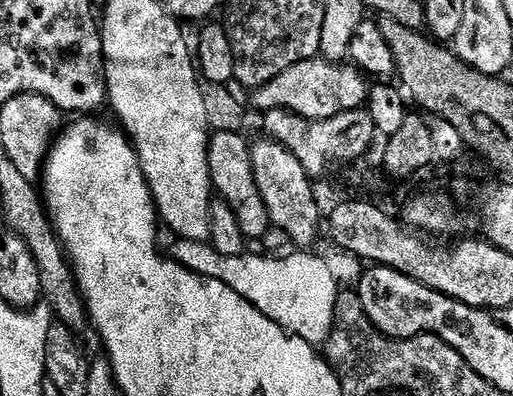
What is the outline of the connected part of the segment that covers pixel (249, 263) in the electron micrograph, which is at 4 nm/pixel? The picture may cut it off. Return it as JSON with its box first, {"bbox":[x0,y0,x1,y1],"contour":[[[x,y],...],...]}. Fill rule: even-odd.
{"bbox":[170,238,338,348],"contour":[[[189,238],[176,240],[170,250],[173,260],[190,268],[190,272],[222,280],[222,284],[234,288],[238,296],[254,304],[258,312],[274,320],[274,324],[278,324],[295,338],[306,340],[317,348],[323,347],[332,334],[338,293],[331,268],[322,259],[311,258],[308,255],[311,253],[308,252],[288,252],[283,256],[260,254],[243,252],[238,255],[220,255],[207,241],[195,242]]]}

